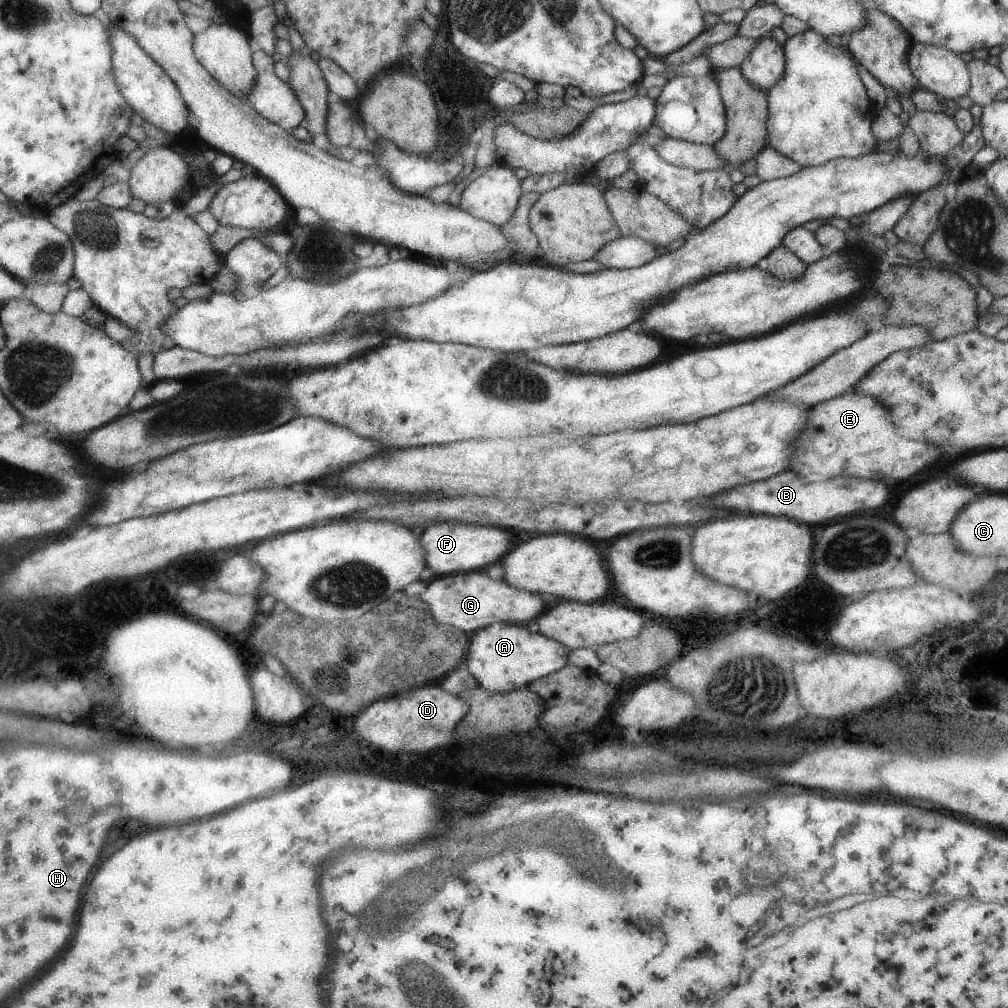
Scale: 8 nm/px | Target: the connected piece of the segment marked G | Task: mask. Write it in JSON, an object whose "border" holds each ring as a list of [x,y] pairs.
{"border":[[[471,571],[434,577],[426,583],[425,592],[419,597],[428,606],[432,617],[438,623],[464,631],[468,636],[493,623],[526,625],[536,619],[547,606],[539,594],[509,586],[503,578],[491,580],[485,572]]]}

